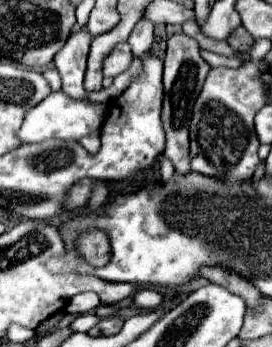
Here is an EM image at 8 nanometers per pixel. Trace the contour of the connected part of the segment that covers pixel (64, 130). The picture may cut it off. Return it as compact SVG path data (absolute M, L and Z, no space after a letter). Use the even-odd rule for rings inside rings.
M51 92L43 102L39 102L35 108L31 108L23 120L23 126L19 130L19 138L23 142L45 142L51 138L57 140L75 140L79 142L87 134L99 134L101 126L107 116L105 104L93 104L89 100L77 100L63 92Z

